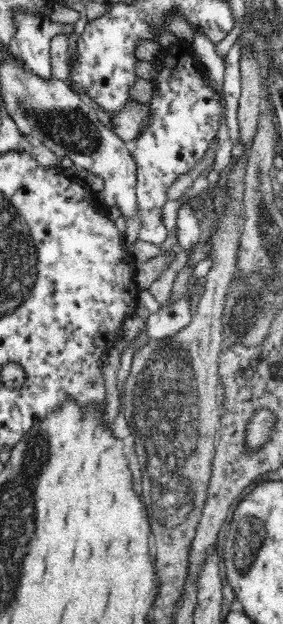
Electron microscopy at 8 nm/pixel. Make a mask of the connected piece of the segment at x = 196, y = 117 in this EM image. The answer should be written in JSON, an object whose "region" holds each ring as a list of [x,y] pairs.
{"region":[[[178,41],[170,48],[163,48],[163,52],[156,56],[153,62],[157,69],[154,81],[151,81],[155,89],[154,98],[149,102],[149,124],[141,130],[139,138],[131,143],[131,155],[137,163],[137,182],[136,197],[138,198],[138,214],[141,219],[141,228],[138,240],[160,245],[167,236],[167,229],[162,221],[161,209],[168,201],[167,191],[169,186],[180,176],[189,170],[193,170],[195,165],[205,156],[207,148],[213,138],[216,138],[221,121],[225,121],[224,110],[226,109],[226,98],[224,95],[225,106],[221,105],[219,96],[213,91],[209,84],[209,79],[193,53],[193,47],[184,41]]]}

